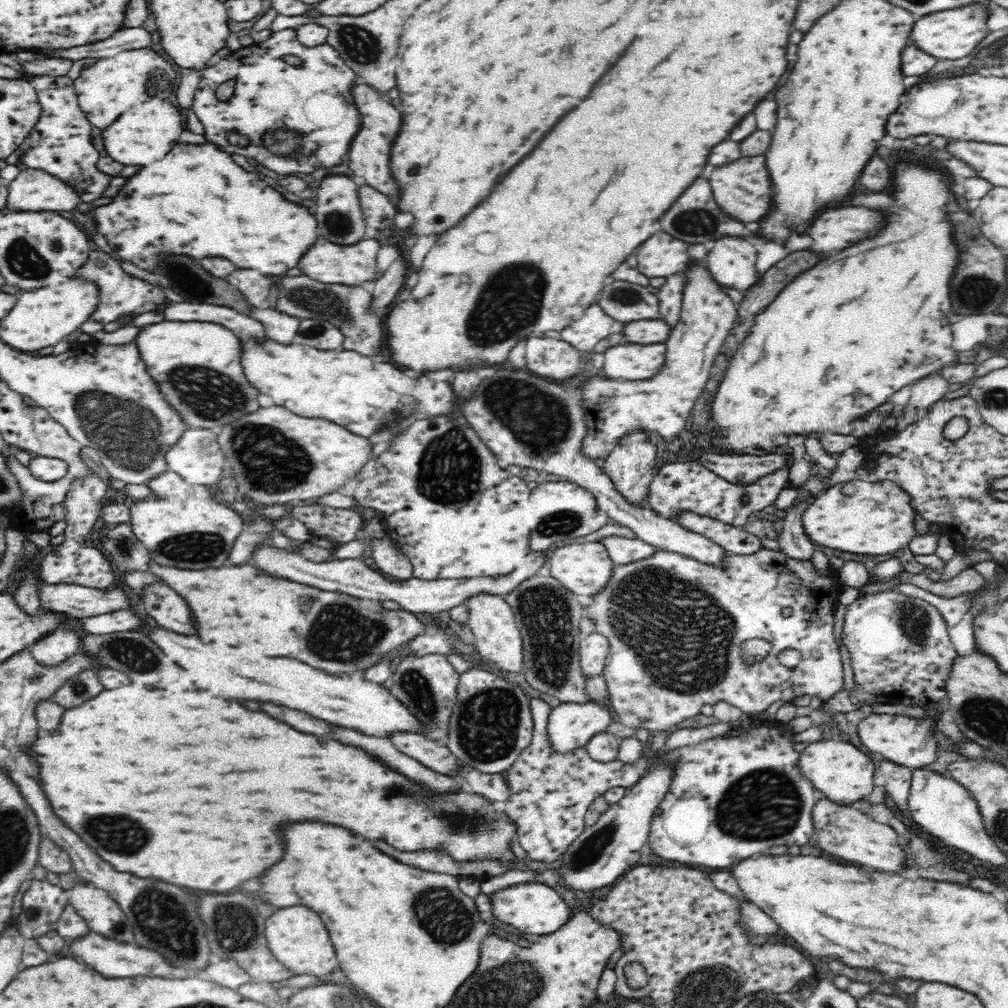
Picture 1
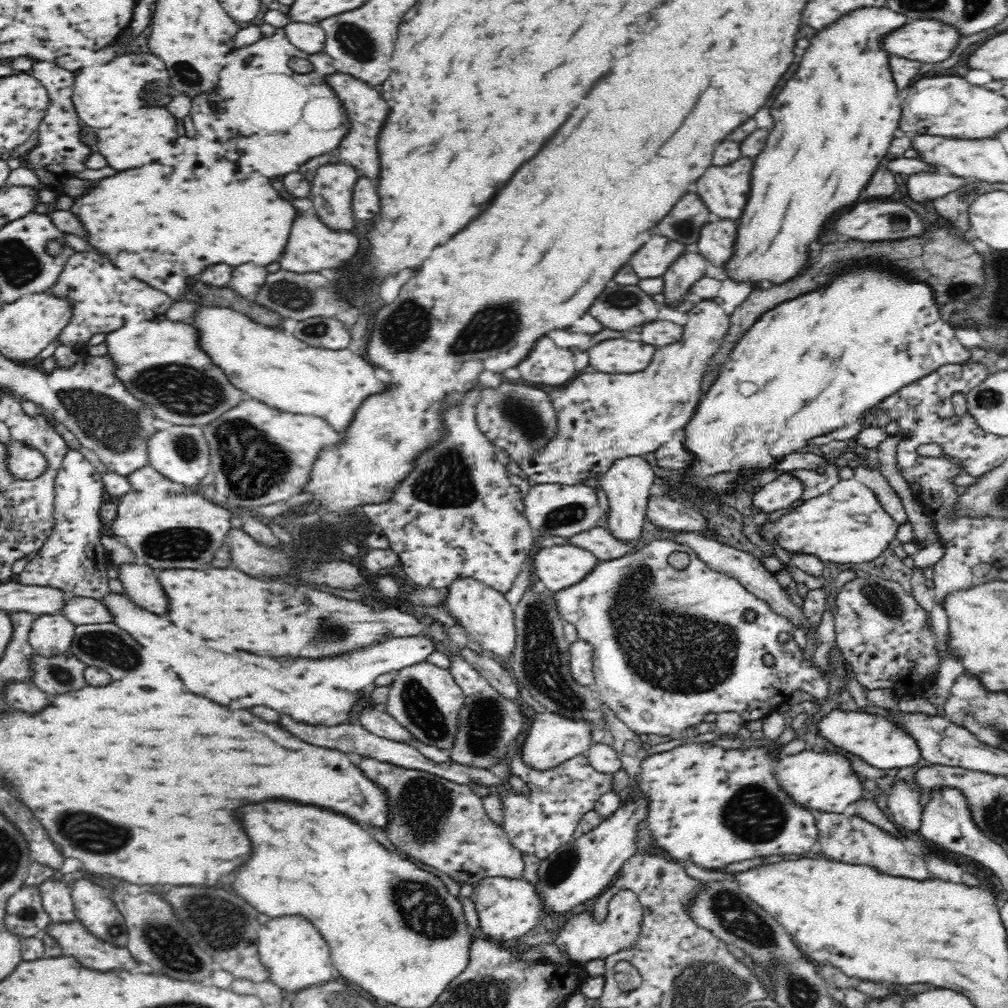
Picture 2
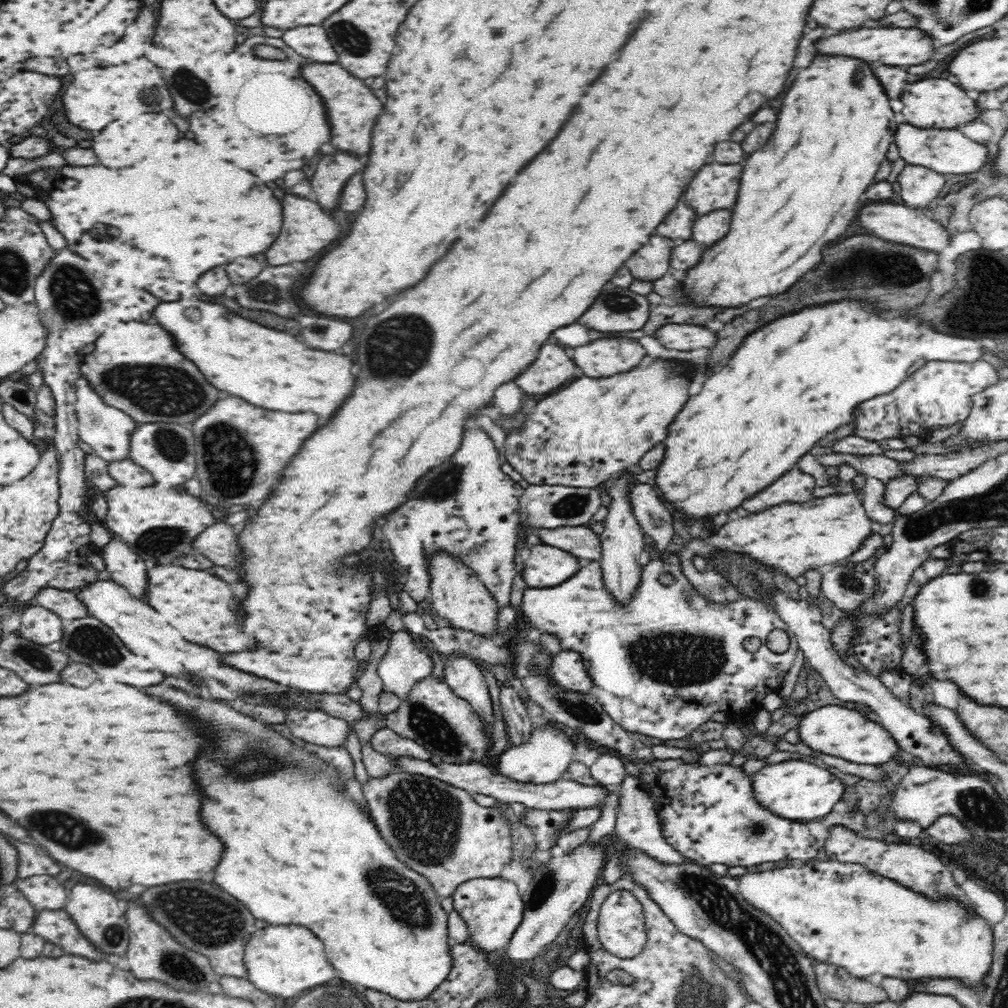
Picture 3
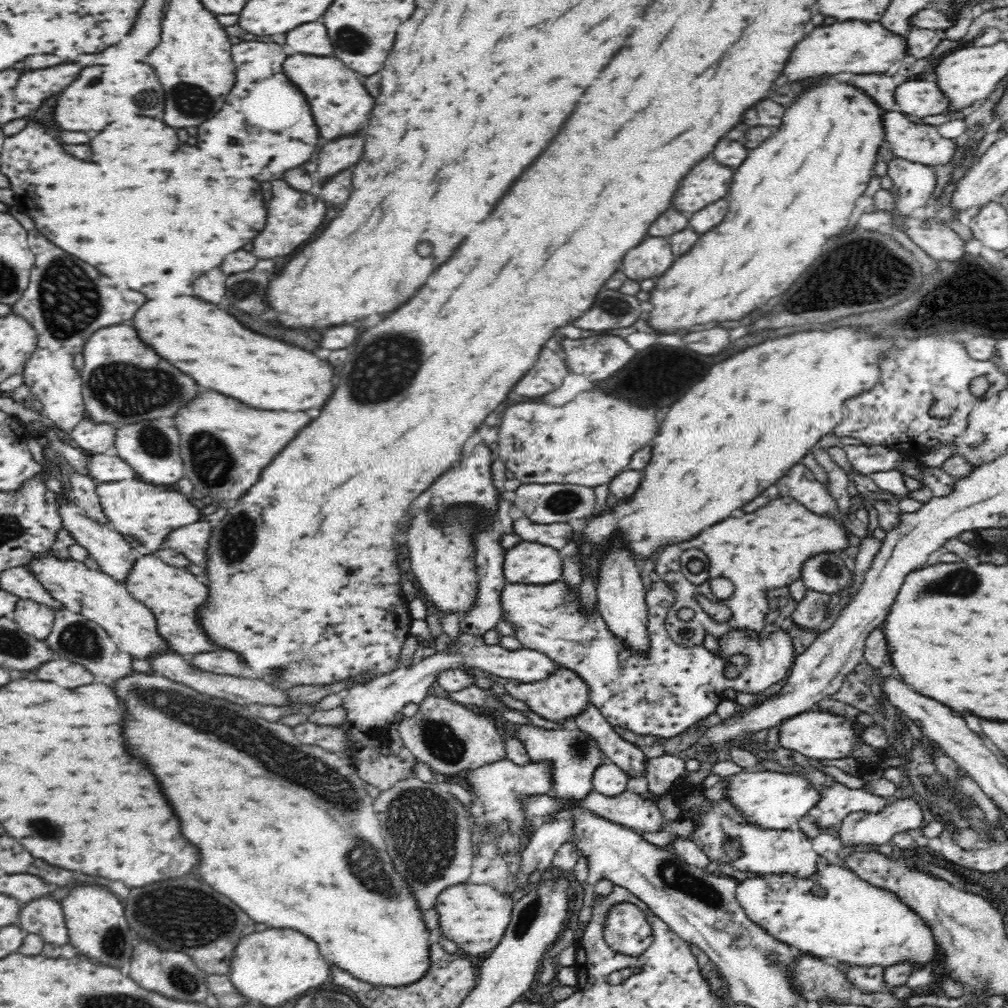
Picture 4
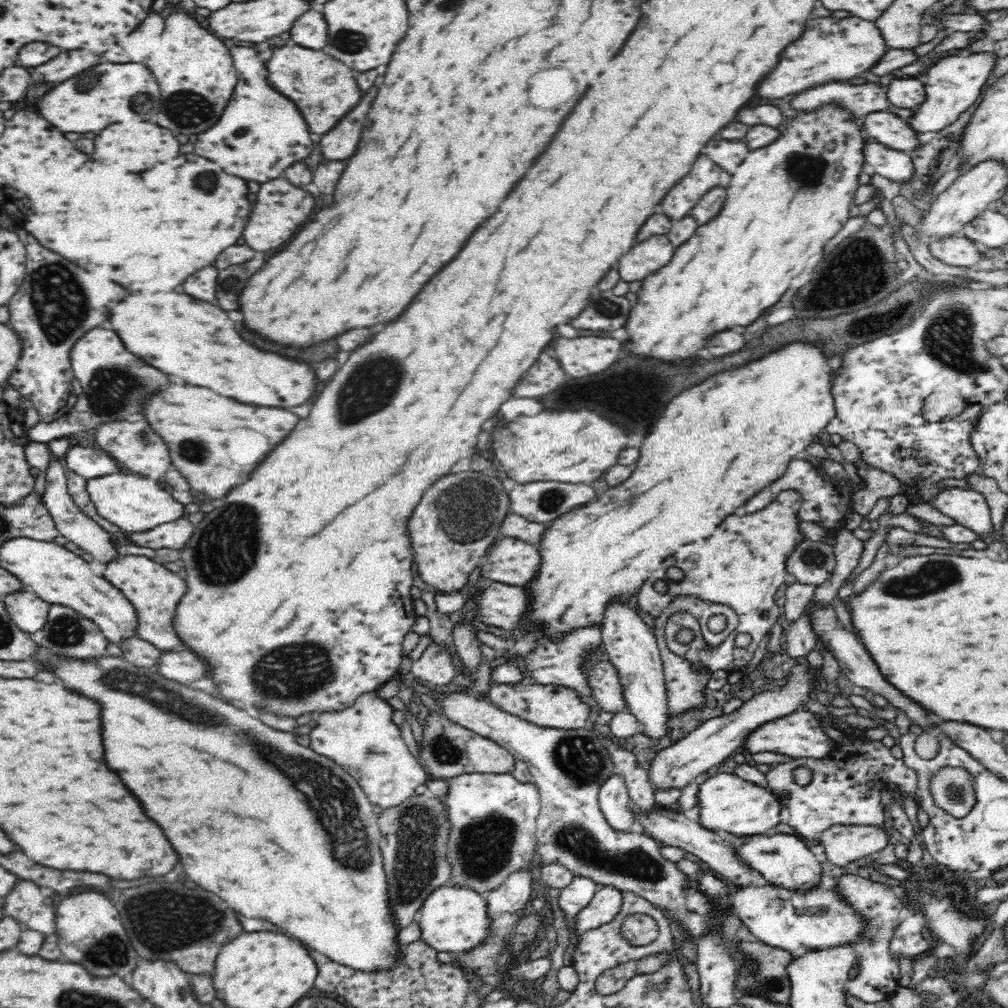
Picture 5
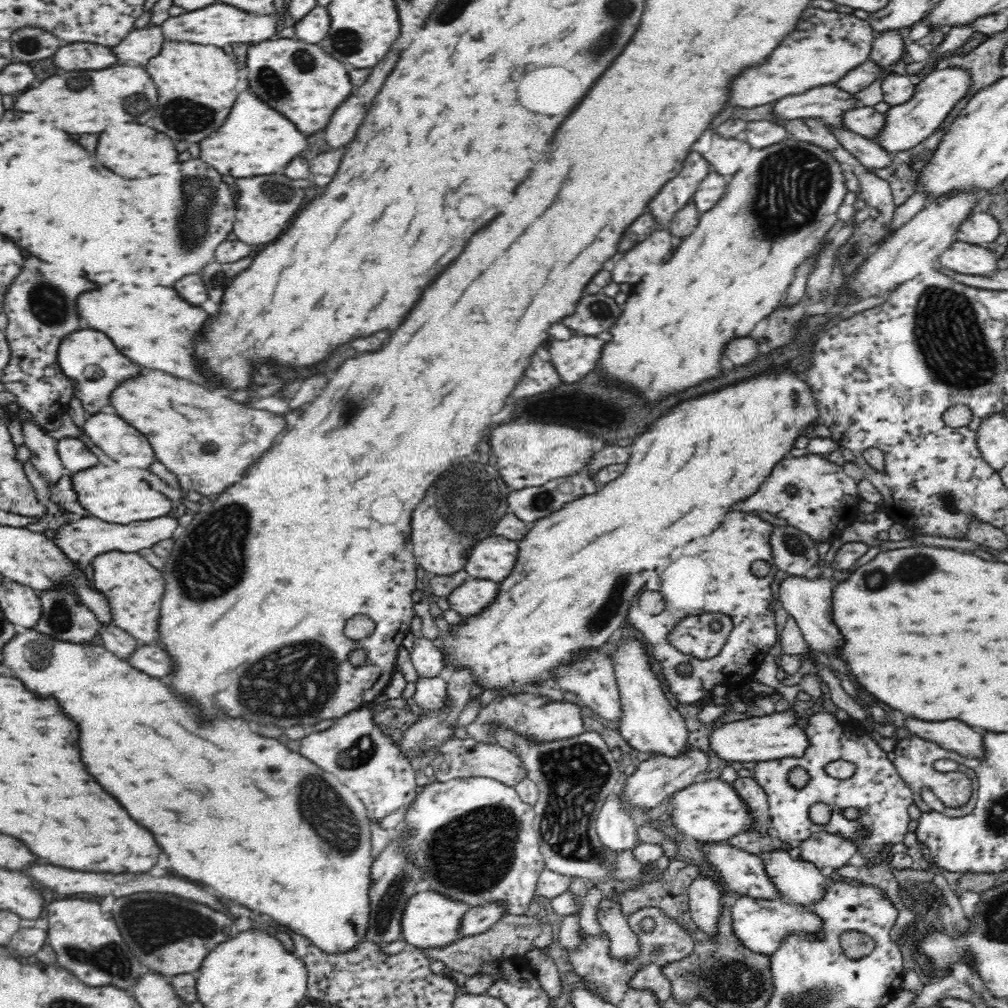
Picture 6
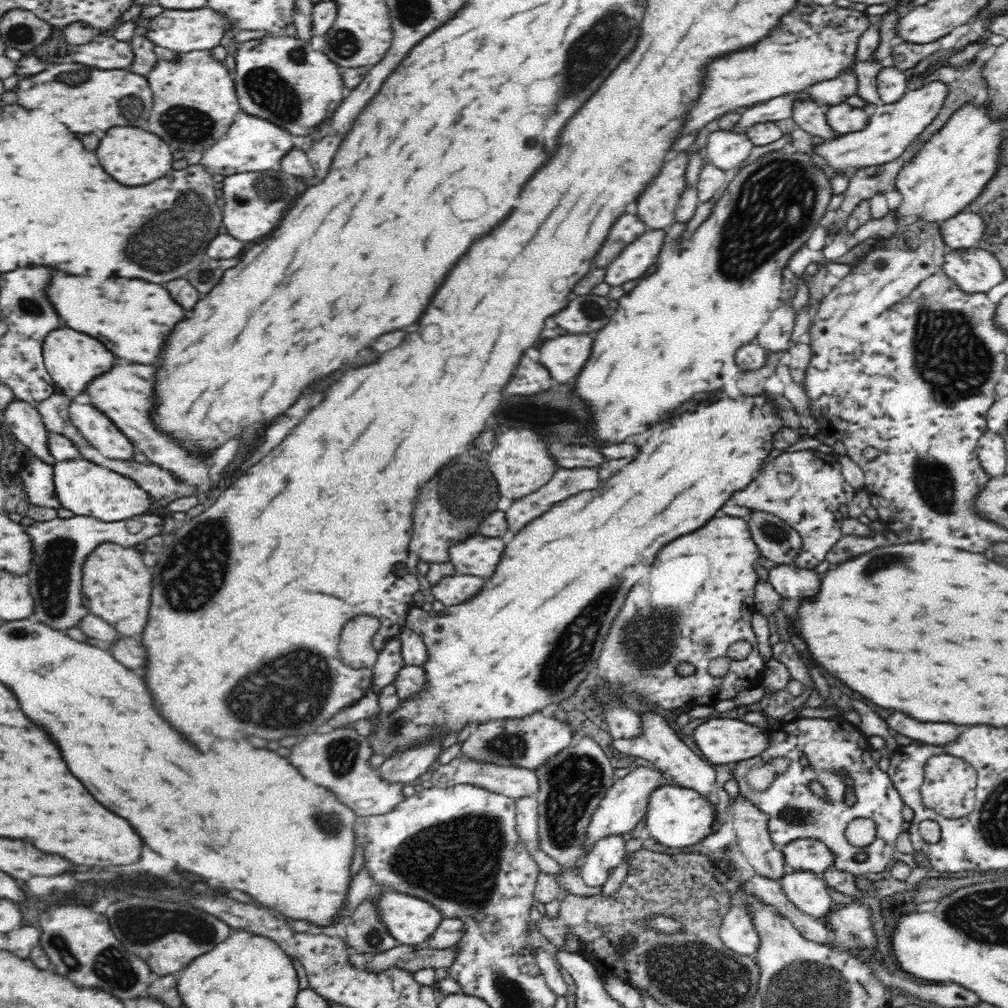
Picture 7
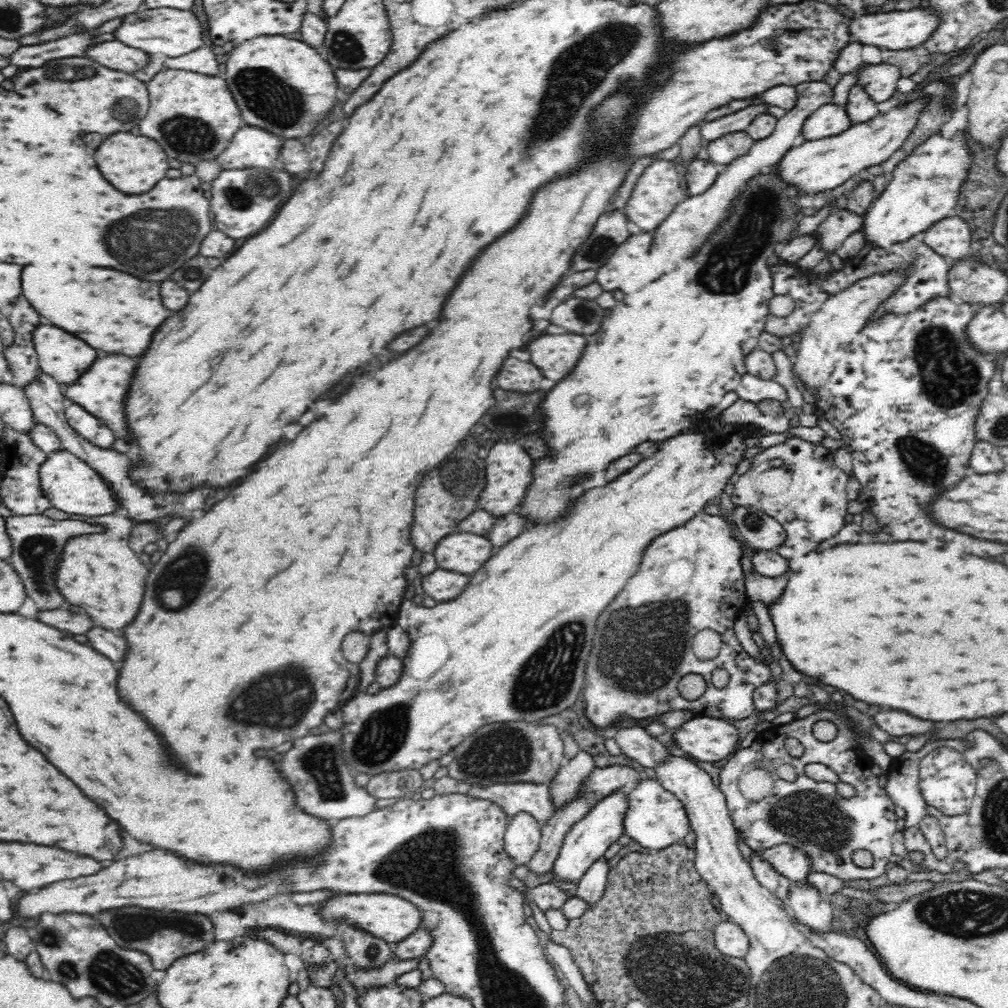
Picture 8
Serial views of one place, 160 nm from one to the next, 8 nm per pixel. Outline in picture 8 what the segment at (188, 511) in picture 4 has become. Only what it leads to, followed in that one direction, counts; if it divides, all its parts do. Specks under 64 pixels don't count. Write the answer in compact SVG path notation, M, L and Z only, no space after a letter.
M63 448L48 454L46 459L40 468L40 481L44 496L50 499L54 508L70 515L82 514L88 518L123 511L122 501L119 499L119 494L112 489L111 482L86 462L79 460L76 455Z

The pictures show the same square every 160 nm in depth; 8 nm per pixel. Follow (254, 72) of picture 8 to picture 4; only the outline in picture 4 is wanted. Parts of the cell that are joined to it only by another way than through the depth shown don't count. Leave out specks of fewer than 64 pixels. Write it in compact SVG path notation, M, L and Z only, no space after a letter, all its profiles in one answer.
M291 53L283 67L288 77L308 96L316 124L326 140L358 136L368 126L376 102L362 86L356 71L348 68L338 58Z

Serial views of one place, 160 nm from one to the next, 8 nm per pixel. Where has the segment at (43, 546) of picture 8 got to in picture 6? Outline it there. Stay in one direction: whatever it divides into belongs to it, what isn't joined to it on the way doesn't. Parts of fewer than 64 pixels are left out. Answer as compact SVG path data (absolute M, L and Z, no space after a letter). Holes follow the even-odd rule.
M94 516L80 517L76 522L70 522L68 525L60 524L53 540L59 543L64 553L68 555L82 570L86 570L92 560L108 552L126 552L136 553L142 548L152 548L160 544L163 540L170 540L175 537L180 528L178 528L178 519L172 516L164 516L151 521L130 522L127 525L114 524L102 521ZM69 590L38 592L38 596L42 605L42 618L33 628L36 632L56 641L73 642L82 646L90 645L99 636L101 624Z

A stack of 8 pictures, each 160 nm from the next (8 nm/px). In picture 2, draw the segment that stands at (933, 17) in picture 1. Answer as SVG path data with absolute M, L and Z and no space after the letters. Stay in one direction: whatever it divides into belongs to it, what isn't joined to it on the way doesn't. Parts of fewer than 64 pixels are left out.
M939 18L911 19L886 38L884 48L892 54L923 63L944 62L964 37L960 27Z

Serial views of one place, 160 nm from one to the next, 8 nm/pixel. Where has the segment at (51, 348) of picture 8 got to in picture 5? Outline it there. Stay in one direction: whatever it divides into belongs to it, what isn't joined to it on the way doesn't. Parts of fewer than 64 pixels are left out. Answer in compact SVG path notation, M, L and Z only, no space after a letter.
M96 328L84 334L72 348L71 361L74 378L80 383L82 393L77 396L73 408L65 418L51 423L40 420L32 428L28 428L26 436L34 442L47 443L65 438L73 432L91 434L108 422L142 417L144 406L148 405L150 398L156 397L156 394L160 394L170 384L168 374L150 366L148 362L144 362L144 358L128 352L116 330Z

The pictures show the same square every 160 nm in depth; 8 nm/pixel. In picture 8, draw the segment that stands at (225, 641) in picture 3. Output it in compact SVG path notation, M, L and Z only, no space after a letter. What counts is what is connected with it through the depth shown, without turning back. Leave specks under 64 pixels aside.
M88 534L88 536L80 536L71 541L66 550L64 550L64 560L60 562L58 572L58 582L60 582L60 590L66 596L66 600L74 606L82 606L86 608L86 612L94 618L96 624L108 630L122 630L126 626L130 626L140 612L142 600L144 600L144 586L146 586L146 566L144 562L138 558L138 554L128 547L128 543L124 540L114 540L108 534Z

